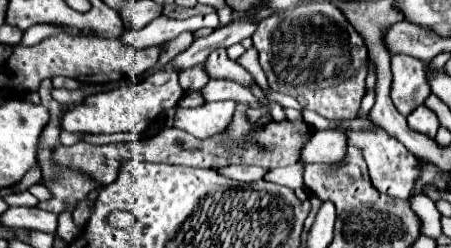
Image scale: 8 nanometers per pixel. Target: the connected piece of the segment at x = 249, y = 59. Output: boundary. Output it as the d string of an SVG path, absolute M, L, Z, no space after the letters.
M254 47L246 49L246 53L238 59L238 63L240 63L242 67L246 67L246 71L250 71L250 73L254 75L254 79L256 79L256 83L258 83L260 87L268 87L268 83L266 83L266 75L264 75L260 63L258 63L258 51L256 51Z

